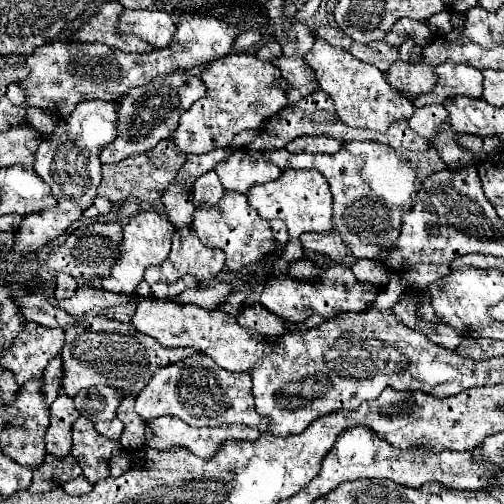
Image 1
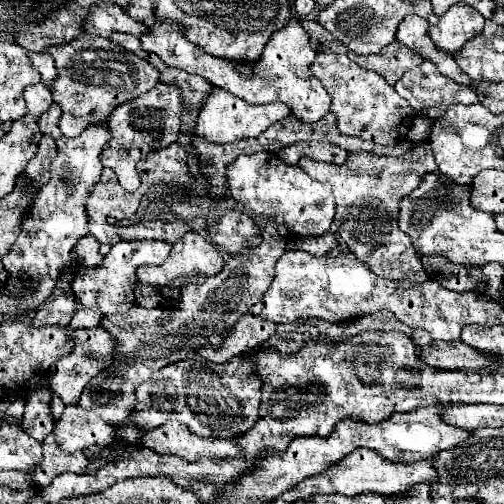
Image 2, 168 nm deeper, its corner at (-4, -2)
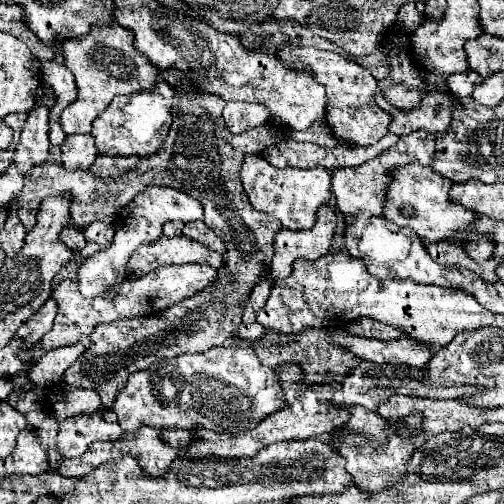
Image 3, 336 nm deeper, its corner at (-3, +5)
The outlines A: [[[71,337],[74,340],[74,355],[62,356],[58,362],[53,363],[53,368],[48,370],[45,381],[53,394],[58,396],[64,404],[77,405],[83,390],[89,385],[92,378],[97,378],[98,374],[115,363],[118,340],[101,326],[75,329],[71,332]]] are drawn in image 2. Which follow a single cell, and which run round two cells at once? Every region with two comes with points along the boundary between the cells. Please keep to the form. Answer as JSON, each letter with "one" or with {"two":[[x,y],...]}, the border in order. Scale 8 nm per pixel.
{"A":"one"}

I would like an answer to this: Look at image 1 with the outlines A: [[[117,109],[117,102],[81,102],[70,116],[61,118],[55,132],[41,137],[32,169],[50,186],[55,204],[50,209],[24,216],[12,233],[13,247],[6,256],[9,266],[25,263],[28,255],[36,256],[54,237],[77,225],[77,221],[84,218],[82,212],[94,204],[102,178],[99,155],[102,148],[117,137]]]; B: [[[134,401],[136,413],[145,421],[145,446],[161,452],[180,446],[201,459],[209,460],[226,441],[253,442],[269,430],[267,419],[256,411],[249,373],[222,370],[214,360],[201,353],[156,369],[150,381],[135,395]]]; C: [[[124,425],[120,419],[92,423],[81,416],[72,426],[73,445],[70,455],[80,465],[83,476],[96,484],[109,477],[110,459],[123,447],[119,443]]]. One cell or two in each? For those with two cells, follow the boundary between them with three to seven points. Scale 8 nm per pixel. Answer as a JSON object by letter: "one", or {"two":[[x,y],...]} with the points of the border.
{"A":"one","B":{"two":[[145,421],[168,414],[197,427],[215,427],[238,422],[255,426],[260,433]]},"C":{"two":[[95,424],[94,426],[102,434],[118,442]]}}

